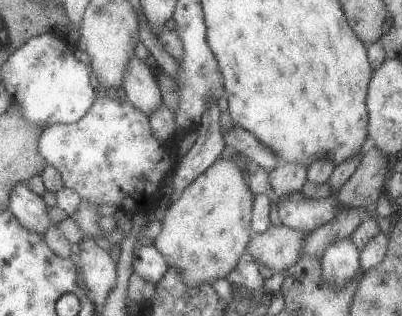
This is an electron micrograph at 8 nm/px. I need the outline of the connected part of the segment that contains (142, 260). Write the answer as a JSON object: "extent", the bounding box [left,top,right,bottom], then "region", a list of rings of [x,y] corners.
{"extent":[132,244,169,284],"region":[[[153,244],[134,249],[132,268],[133,273],[151,284],[156,284],[169,269],[162,253]]]}

